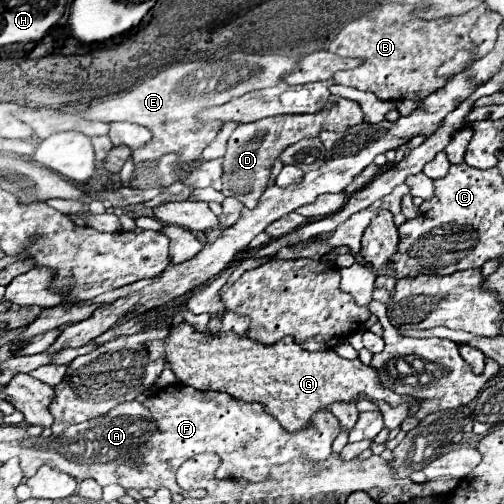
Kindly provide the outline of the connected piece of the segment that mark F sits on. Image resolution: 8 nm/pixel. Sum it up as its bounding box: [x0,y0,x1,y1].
[118,386,340,494]

